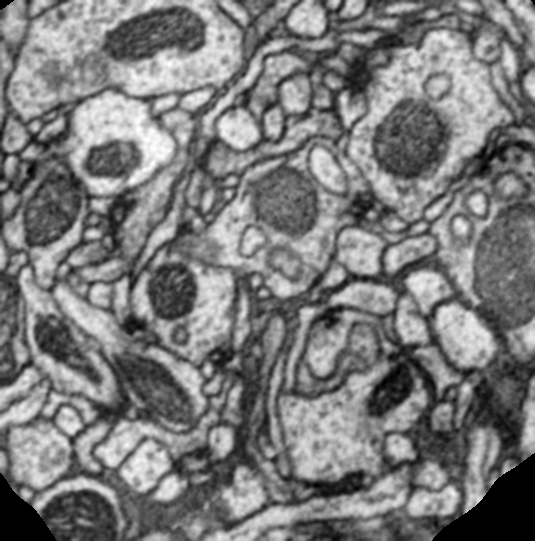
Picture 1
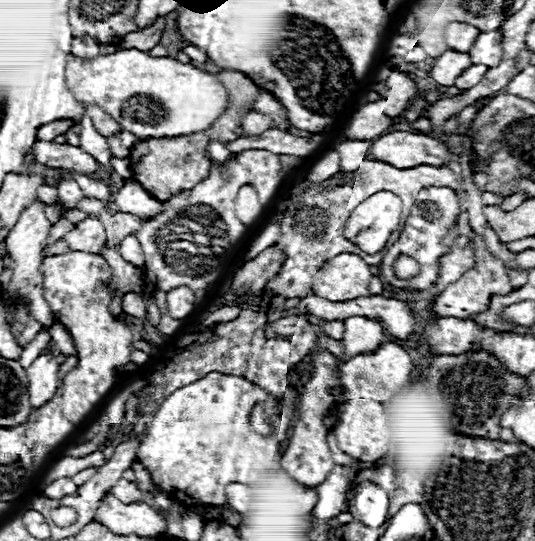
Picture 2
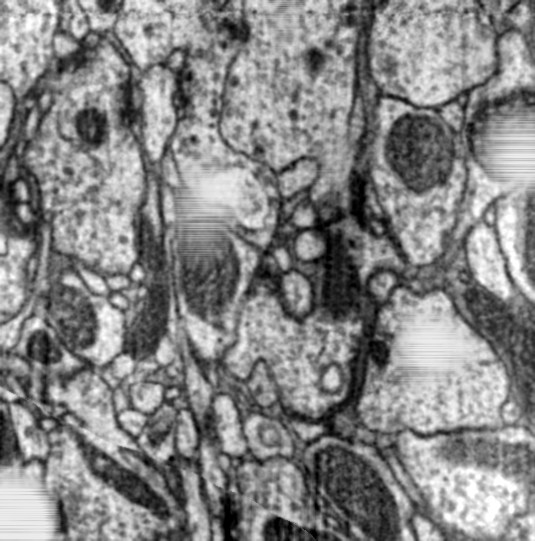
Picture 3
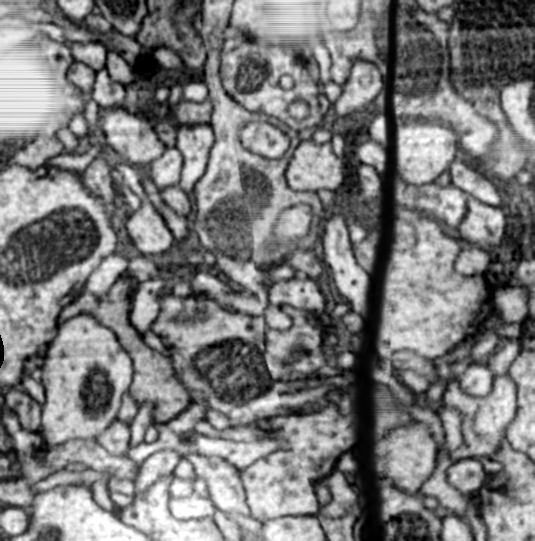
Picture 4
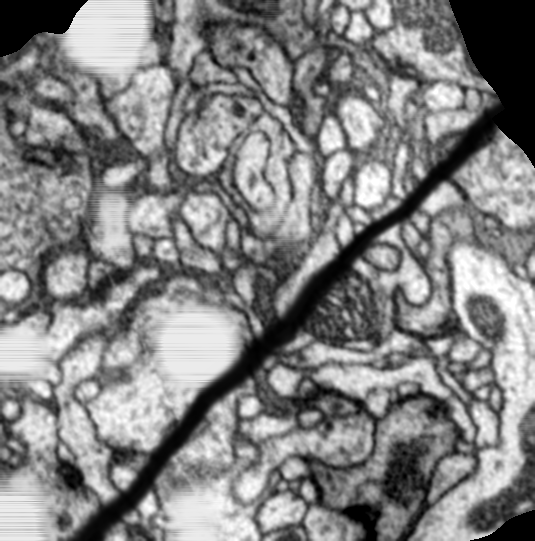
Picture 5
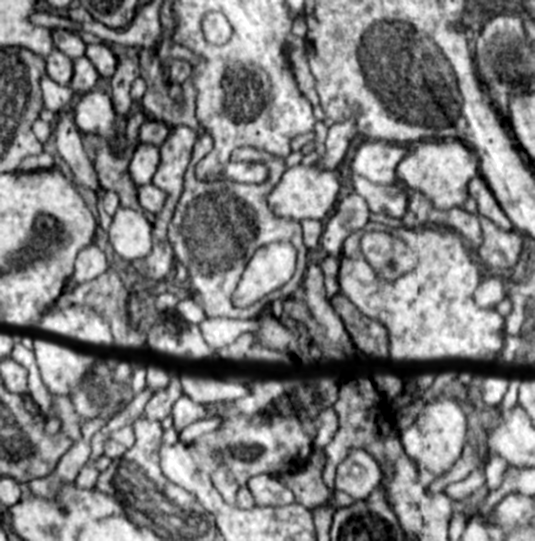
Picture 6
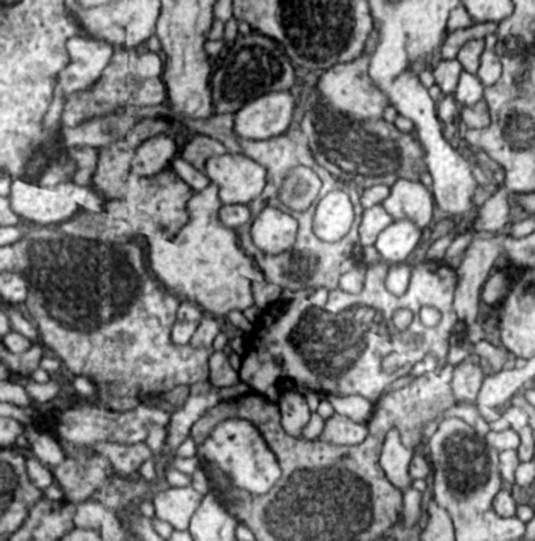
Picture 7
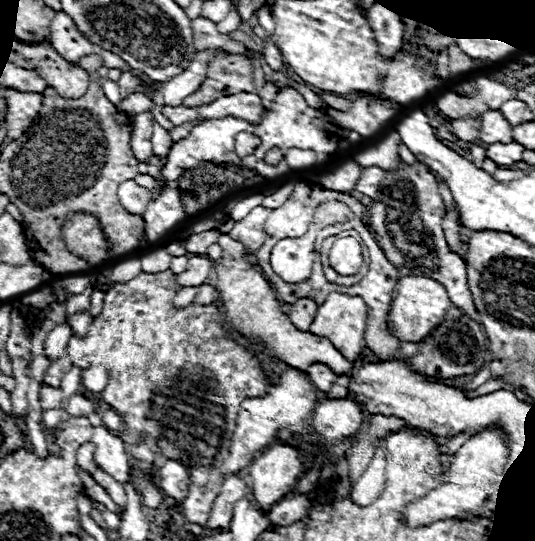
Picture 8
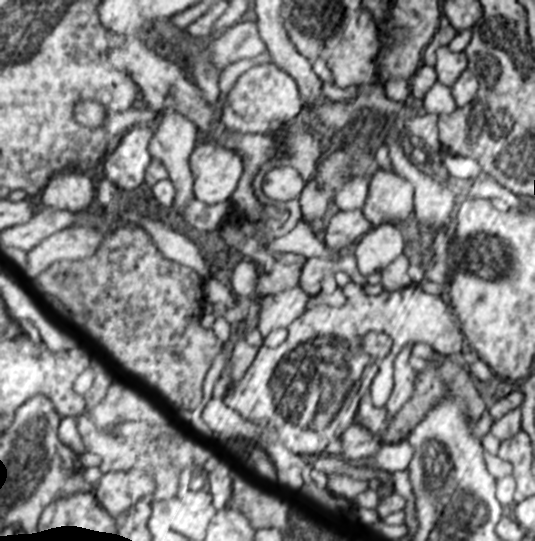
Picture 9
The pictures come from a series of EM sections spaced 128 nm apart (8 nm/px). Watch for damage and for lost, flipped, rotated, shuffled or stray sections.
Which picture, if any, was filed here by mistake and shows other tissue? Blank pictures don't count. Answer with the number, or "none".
3

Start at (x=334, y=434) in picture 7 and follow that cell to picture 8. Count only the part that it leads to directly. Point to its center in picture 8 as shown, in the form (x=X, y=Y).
(x=141, y=127)

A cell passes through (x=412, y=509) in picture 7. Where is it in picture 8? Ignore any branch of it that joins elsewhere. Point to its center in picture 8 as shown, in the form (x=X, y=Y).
(x=110, y=88)

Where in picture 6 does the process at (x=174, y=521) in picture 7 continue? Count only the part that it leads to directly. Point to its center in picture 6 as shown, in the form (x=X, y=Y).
(x=359, y=475)

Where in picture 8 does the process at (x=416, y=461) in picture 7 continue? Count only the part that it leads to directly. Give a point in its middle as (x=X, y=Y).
(x=128, y=84)

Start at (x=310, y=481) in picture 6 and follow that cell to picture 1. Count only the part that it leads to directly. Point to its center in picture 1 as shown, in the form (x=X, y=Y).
(x=95, y=435)

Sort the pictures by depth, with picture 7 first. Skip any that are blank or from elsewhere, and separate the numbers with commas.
7, 8, 9, 5, 2, 4, 6, 1

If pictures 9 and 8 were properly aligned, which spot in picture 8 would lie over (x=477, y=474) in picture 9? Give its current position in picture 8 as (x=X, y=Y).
(x=171, y=16)

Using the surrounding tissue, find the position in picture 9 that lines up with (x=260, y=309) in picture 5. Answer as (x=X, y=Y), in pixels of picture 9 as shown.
(x=225, y=279)

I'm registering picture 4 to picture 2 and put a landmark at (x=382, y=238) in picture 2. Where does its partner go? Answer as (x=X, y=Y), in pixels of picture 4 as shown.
(x=274, y=127)

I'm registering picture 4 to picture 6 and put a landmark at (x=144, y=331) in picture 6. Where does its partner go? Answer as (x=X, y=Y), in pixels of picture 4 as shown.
(x=161, y=322)

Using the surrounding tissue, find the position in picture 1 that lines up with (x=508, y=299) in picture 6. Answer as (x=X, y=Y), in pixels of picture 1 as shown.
(x=406, y=471)

